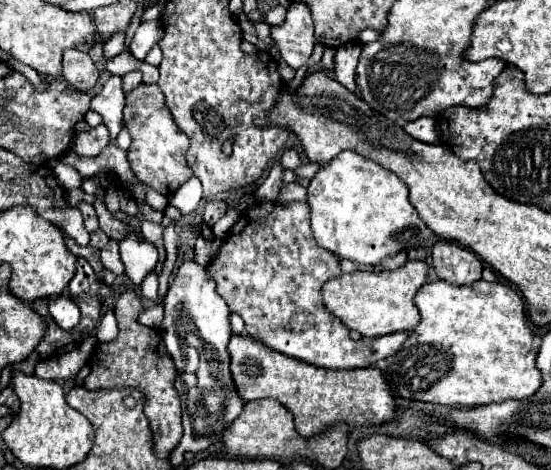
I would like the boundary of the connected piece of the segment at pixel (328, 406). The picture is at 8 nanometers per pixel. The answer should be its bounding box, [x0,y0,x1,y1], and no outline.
[228,335,394,437]

